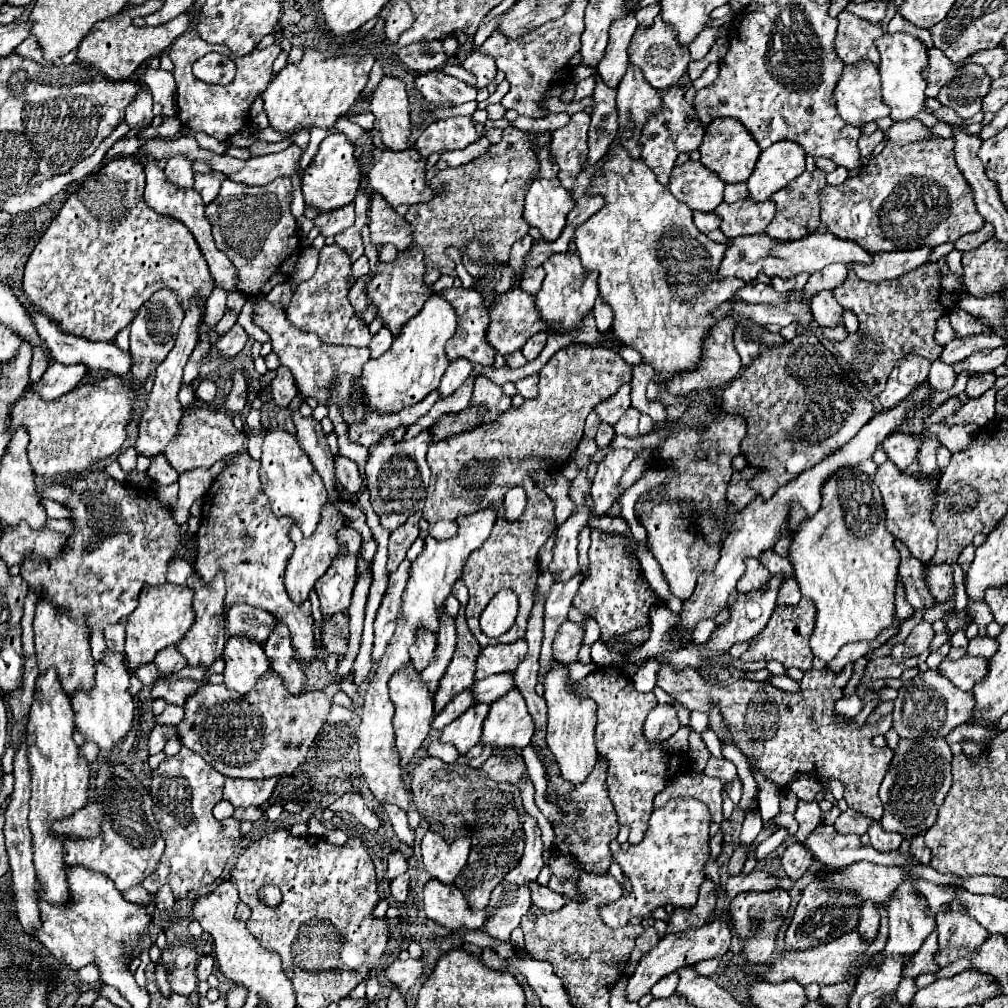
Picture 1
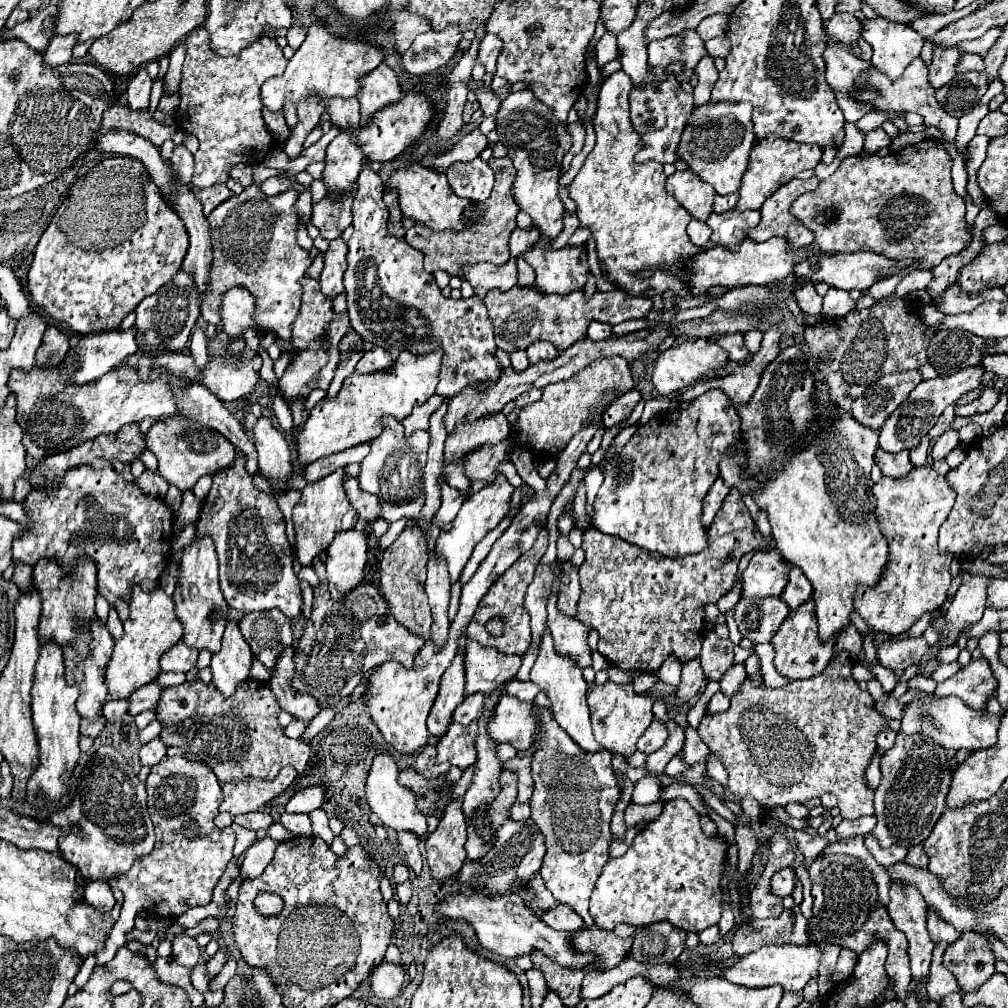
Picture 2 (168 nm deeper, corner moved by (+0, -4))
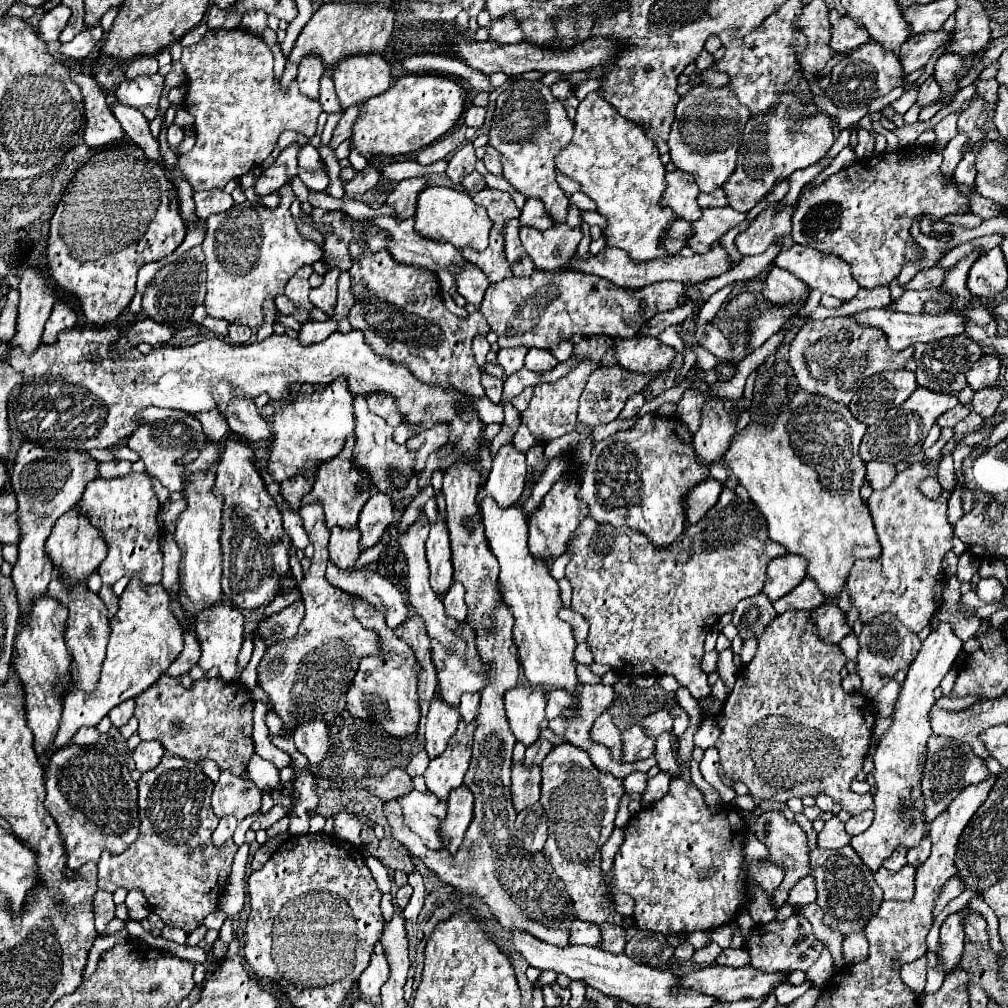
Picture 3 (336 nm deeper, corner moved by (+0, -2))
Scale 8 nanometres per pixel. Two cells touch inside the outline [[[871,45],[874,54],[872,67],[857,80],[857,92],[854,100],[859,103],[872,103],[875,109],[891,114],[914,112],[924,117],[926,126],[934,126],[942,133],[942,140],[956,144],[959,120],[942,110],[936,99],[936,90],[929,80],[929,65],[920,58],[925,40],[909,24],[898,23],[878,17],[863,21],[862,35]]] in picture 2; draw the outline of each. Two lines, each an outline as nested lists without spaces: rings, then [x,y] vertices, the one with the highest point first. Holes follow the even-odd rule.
[[[878,17],[863,21],[862,35],[874,54],[872,66],[890,81],[901,78],[913,59],[920,57],[925,40],[909,24]]]
[[[920,57],[913,59],[910,66],[906,67],[901,78],[893,82],[872,66],[869,71],[866,71],[866,74],[862,74],[861,78],[858,78],[854,100],[859,101],[859,103],[872,103],[875,109],[884,112],[889,111],[891,114],[896,114],[899,111],[919,113],[924,117],[926,126],[934,126],[939,129],[942,133],[942,140],[956,144],[959,120],[940,107],[936,99],[936,90],[929,80],[929,65],[926,65],[924,59]]]

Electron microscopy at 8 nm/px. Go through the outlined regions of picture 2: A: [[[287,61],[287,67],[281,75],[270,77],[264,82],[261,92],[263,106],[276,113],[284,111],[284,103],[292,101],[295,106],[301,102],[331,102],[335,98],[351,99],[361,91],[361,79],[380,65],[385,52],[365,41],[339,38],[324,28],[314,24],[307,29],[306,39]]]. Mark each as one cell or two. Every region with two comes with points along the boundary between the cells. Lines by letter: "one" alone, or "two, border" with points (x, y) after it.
A: one

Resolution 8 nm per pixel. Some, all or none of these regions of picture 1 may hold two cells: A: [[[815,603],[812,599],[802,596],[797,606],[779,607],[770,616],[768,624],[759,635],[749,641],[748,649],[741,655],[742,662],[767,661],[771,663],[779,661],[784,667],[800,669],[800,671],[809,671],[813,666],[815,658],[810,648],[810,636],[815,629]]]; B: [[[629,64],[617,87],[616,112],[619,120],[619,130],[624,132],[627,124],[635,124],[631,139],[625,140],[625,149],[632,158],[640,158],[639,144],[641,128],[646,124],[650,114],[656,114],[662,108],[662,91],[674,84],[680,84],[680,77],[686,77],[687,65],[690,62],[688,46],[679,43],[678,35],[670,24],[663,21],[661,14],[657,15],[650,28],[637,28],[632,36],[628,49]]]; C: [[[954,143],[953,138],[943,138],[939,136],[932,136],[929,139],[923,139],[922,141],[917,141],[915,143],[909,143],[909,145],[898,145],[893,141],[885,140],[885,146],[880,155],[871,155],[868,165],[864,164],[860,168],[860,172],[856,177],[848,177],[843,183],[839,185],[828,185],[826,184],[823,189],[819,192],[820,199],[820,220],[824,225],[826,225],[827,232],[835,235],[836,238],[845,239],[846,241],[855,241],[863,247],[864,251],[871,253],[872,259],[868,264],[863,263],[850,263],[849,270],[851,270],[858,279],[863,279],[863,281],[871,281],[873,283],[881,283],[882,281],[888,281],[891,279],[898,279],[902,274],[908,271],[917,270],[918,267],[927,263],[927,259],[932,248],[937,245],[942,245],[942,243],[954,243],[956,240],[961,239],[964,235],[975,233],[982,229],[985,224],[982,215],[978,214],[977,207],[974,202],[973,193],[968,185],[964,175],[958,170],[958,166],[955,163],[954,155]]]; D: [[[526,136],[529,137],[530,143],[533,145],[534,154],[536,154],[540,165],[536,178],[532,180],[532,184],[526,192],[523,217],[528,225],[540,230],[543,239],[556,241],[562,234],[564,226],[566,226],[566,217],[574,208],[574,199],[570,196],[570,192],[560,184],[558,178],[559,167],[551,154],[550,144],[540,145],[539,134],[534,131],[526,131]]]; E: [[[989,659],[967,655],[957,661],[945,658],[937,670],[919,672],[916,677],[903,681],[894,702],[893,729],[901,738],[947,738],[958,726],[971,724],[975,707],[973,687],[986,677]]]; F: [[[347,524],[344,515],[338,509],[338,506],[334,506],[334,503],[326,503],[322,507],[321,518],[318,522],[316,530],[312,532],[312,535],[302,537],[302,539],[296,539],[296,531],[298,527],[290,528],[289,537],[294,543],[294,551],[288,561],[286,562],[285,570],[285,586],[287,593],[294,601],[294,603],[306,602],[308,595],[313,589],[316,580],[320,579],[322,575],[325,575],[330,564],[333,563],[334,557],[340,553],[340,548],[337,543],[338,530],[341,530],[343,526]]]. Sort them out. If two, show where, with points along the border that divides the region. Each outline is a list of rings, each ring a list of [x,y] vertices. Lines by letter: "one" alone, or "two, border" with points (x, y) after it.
A: one
B: two, border (629, 64), (637, 66), (642, 71), (645, 80), (661, 91)
C: two, border (931, 248), (924, 245), (912, 249), (889, 250), (871, 254)
D: one
E: two, border (936, 670), (962, 690), (970, 692)
F: one

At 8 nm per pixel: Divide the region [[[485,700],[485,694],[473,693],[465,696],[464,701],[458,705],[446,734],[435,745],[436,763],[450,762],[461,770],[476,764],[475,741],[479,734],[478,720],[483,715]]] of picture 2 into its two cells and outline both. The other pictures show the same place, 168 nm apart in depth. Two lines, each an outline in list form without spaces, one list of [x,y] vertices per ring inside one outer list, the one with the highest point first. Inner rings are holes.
[[[473,693],[473,695],[465,696],[464,701],[455,709],[452,722],[467,727],[469,723],[481,719],[485,700],[485,694],[483,693]]]
[[[478,720],[469,723],[467,727],[451,722],[446,734],[442,735],[435,745],[436,763],[450,762],[461,770],[476,764],[475,741],[478,738],[479,726]]]

